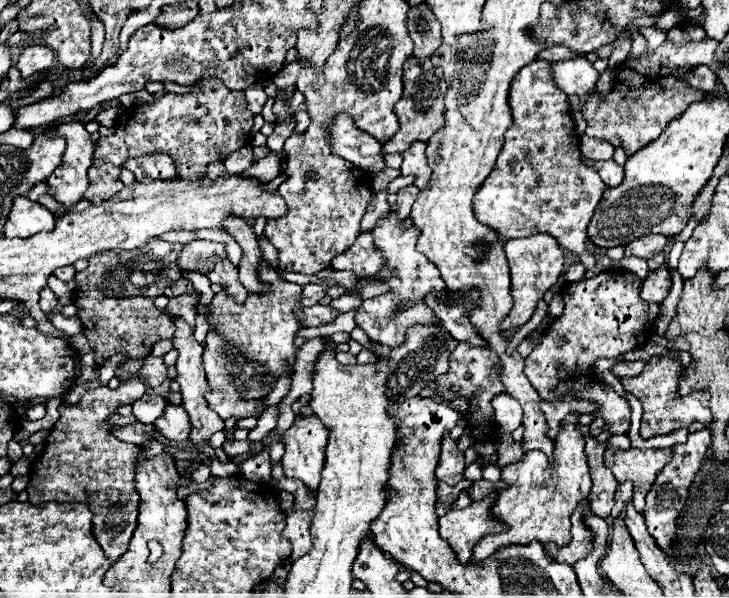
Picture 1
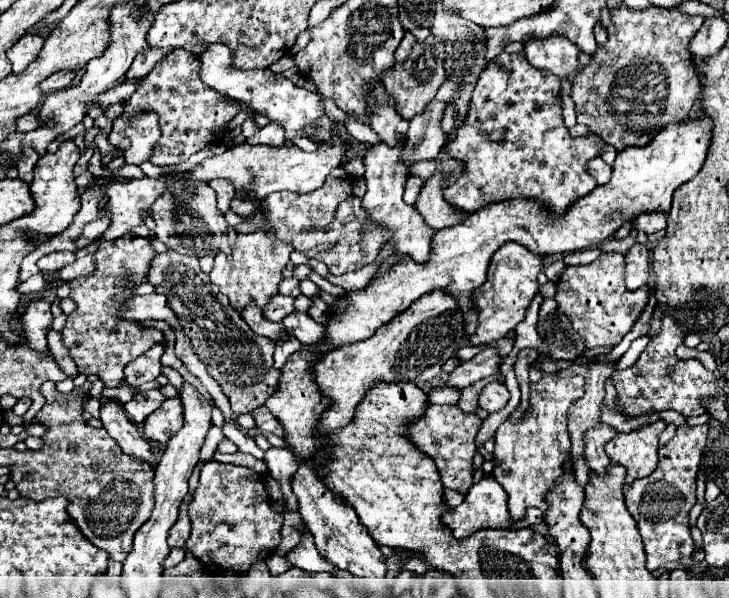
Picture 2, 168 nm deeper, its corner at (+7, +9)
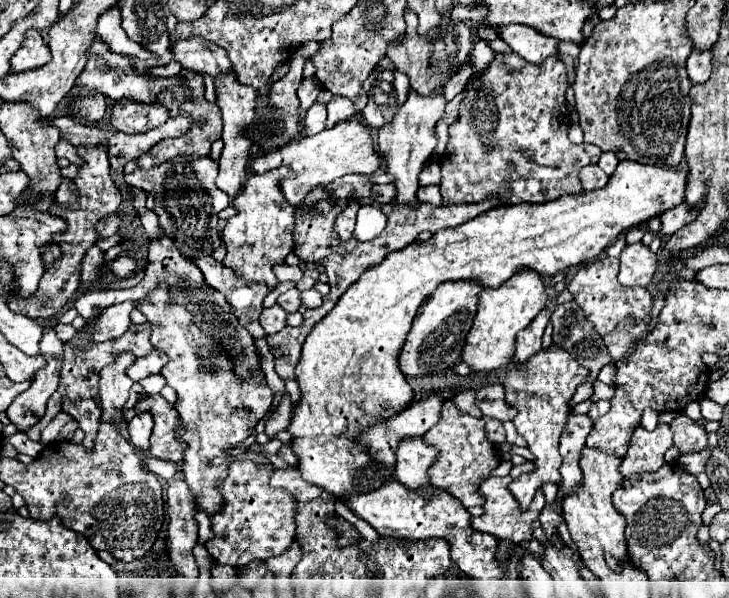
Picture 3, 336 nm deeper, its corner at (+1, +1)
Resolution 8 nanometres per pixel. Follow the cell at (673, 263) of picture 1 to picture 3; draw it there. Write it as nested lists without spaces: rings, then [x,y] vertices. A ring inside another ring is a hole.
[[[551,344],[549,348],[539,350],[533,354],[527,362],[511,362],[505,372],[505,392],[507,402],[517,408],[517,416],[513,420],[517,432],[527,440],[529,450],[535,454],[535,470],[531,474],[521,474],[517,480],[511,482],[509,490],[519,500],[521,508],[527,510],[535,492],[541,488],[543,482],[559,482],[559,466],[561,466],[561,454],[559,454],[559,436],[567,424],[569,408],[567,402],[575,394],[577,386],[585,382],[587,370],[579,366],[567,350]]]

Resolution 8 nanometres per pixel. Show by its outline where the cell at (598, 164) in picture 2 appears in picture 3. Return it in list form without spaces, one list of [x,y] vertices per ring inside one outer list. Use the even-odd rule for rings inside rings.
[[[587,166],[579,172],[579,180],[585,190],[599,190],[607,184],[609,176],[599,166]]]

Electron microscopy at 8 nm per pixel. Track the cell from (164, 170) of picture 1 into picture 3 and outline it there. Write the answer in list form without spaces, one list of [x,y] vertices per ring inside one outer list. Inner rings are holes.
[[[121,98],[111,108],[111,126],[125,134],[143,134],[157,128],[167,118],[169,110],[161,104],[143,104]]]

